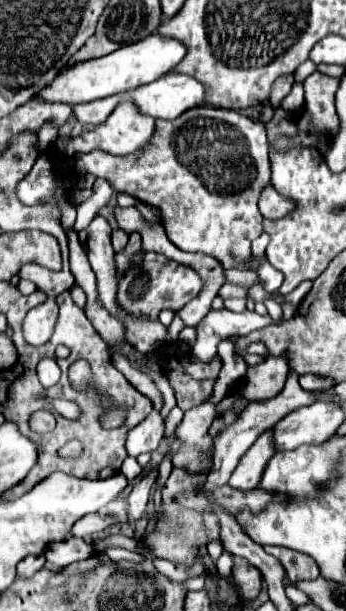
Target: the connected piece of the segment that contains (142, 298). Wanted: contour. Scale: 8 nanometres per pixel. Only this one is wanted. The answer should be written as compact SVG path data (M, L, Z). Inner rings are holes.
M132 232L128 246L116 254L116 264L118 264L118 272L120 272L120 288L118 288L118 298L120 298L120 306L128 308L128 312L132 312L134 316L140 318L148 318L148 320L156 320L158 312L168 308L172 312L180 310L186 306L186 302L190 302L190 298L196 298L202 290L202 280L200 276L182 264L176 264L174 260L156 254L156 252L144 252L140 264L134 262L134 254L138 254L142 250L142 240L140 234ZM164 294L170 294L170 302L164 302Z

